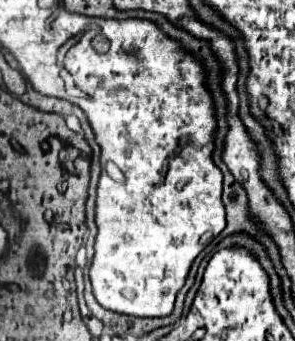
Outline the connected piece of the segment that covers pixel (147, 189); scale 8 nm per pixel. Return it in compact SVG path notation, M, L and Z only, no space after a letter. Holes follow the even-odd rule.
M96 19L96 31L100 35L104 35L110 43L110 49L106 53L100 53L92 47L90 39L94 37L94 31L86 31L82 33L74 45L70 45L70 49L66 51L64 55L64 63L62 67L74 75L74 83L78 89L82 89L84 93L90 95L90 101L86 105L80 105L96 133L96 141L101 148L100 162L102 165L102 171L97 188L96 198L96 225L98 225L98 237L96 237L96 253L94 253L94 259L92 259L92 267L90 267L90 281L92 281L92 287L94 287L94 297L98 299L98 303L110 311L116 311L116 313L126 313L126 315L136 315L136 317L164 317L164 315L170 315L172 309L174 309L174 299L176 299L176 293L182 289L186 277L188 277L188 271L190 271L190 265L192 261L198 257L198 253L226 227L226 219L224 219L224 204L222 202L222 190L223 190L223 174L212 161L212 151L214 151L214 137L216 137L216 103L212 99L212 93L206 89L204 85L204 79L206 79L206 71L204 71L204 65L202 65L202 59L196 57L194 53L186 51L180 41L172 39L170 35L166 35L162 31L162 27L156 23L156 21L150 21L150 19ZM180 137L190 137L188 145L182 147L182 151L174 157L176 149L178 149L178 141Z

